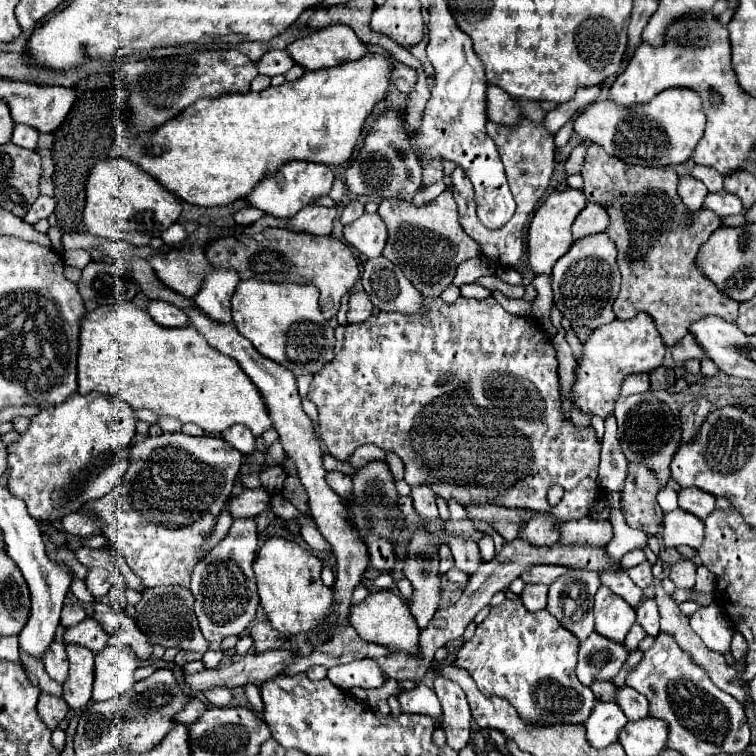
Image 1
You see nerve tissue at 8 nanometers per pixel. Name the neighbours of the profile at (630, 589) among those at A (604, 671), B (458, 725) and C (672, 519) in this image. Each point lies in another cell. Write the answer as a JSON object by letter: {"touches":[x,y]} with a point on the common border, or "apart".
{"A":"apart","B":"apart","C":"apart"}

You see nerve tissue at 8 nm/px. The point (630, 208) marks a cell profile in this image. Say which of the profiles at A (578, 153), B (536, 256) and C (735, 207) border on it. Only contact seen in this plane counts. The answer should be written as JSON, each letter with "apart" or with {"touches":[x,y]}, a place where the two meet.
{"A":{"touches":[583,160]},"B":{"touches":[584,195]},"C":{"touches":[713,211]}}

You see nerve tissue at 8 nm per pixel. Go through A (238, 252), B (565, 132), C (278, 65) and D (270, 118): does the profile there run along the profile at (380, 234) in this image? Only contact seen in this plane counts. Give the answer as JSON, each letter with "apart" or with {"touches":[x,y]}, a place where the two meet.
{"A":{"touches":[352,248]},"B":"apart","C":"apart","D":"apart"}

